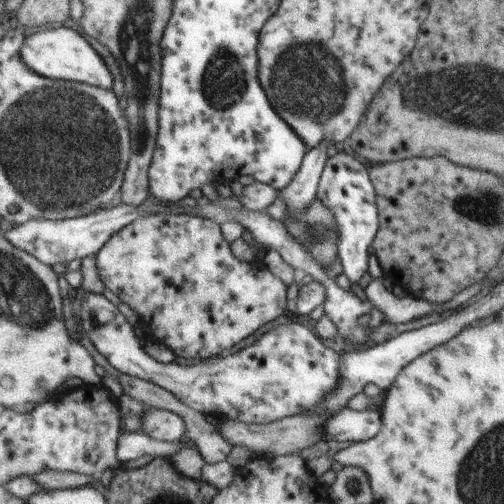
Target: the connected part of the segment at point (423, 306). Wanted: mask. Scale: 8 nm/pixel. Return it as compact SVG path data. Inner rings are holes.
M383 279L370 280L369 284L363 288L365 298L371 306L382 313L386 322L395 324L405 324L409 321L430 316L433 313L440 314L443 310L455 310L472 296L479 294L487 286L475 284L475 288L463 288L459 294L455 294L447 304L429 304L425 300L413 298L405 295L397 298L393 291L387 291L383 287Z

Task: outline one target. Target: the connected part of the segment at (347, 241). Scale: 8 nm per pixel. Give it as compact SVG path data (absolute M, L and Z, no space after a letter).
M339 152L327 158L318 180L315 196L335 218L337 258L347 280L357 284L368 270L367 257L370 254L367 250L379 226L375 192L369 182L368 169L347 152Z

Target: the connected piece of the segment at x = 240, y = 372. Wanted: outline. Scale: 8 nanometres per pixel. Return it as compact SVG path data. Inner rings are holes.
M83 294L78 322L87 340L111 367L167 390L183 406L204 417L215 412L221 418L237 422L269 424L281 417L301 415L339 384L339 352L325 347L305 324L295 320L269 329L233 354L211 356L193 365L162 363L151 358L139 344L133 328L103 295Z

